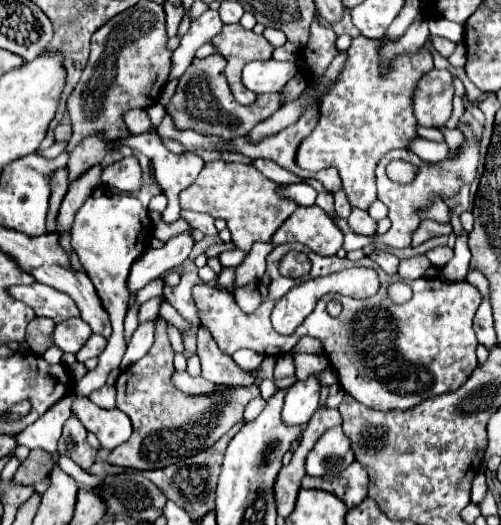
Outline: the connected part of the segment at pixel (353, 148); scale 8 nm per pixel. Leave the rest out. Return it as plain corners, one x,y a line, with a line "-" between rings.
355,36
351,40
351,46
347,50
349,58
345,64
343,74
339,76
337,84
331,88
331,92
323,98
319,106
319,122
313,130
311,136
307,136
297,152
297,164
309,172
319,172
323,168
337,168
341,180
343,180
343,190
347,194
347,200
353,208
367,210
375,200
377,200
377,186
375,186
375,168
377,162
383,158
393,148
407,148
407,142
417,136
415,126
417,120
413,116
413,106
411,106
411,96
417,80
433,68
433,58
427,48
423,48
417,54
405,54
395,58
395,66
387,76
379,74
379,40
369,40
363,36

